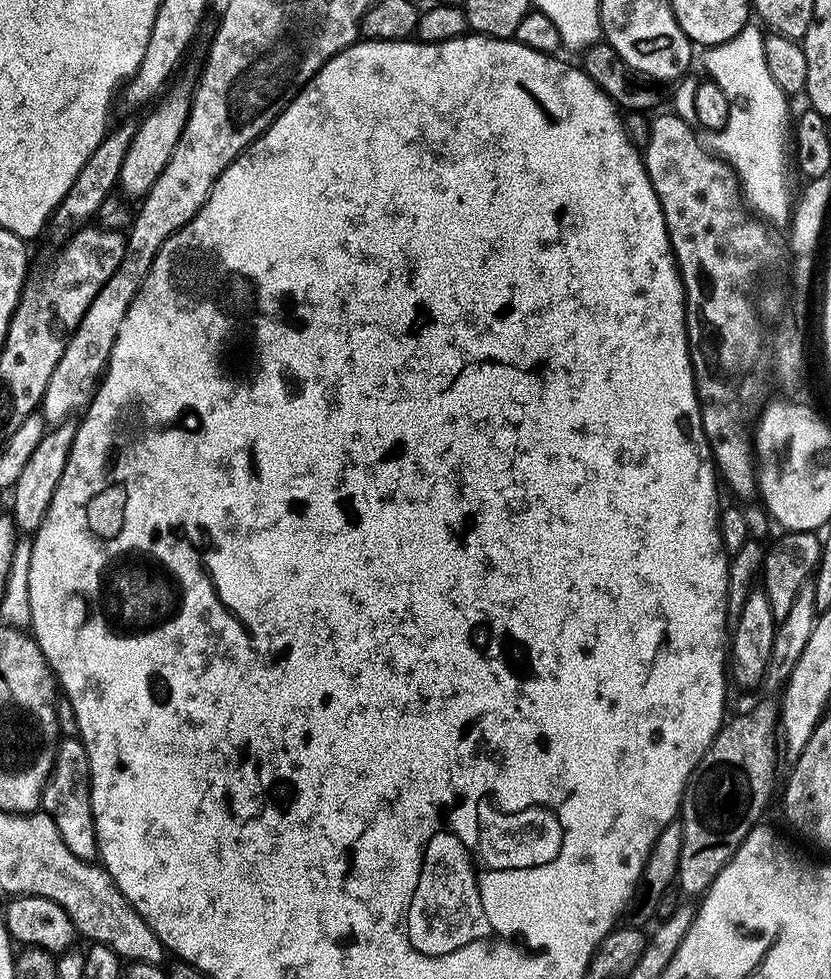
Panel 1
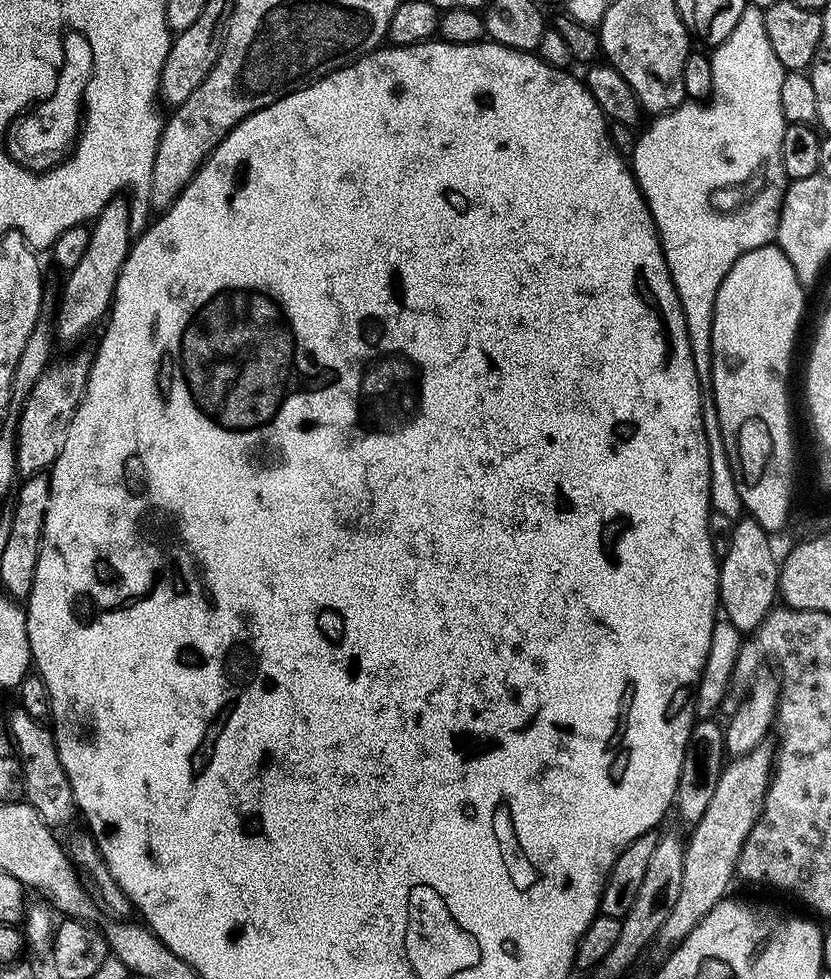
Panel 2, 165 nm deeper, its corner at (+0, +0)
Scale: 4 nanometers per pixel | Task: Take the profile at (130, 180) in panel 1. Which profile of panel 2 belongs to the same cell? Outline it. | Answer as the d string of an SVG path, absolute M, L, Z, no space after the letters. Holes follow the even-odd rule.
M124 198L111 200L100 215L95 217L92 226L88 245L85 246L80 261L73 266L72 273L64 284L64 293L60 296L60 309L57 310L56 316L54 315L56 335L61 341L76 340L91 324L99 325L105 319L116 291L120 267L128 257L128 250L134 239L132 212Z

